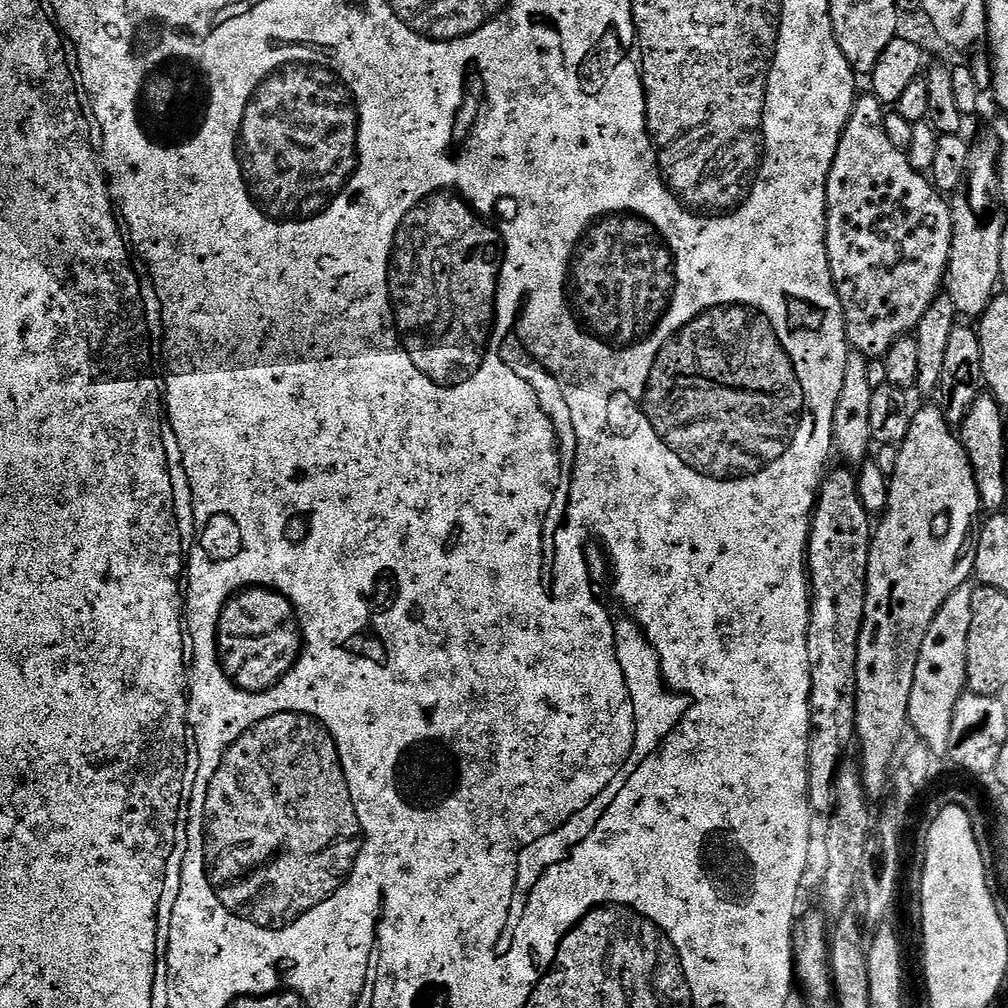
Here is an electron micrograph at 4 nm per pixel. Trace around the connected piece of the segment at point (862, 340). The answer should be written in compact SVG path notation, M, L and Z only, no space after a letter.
M861 95L857 99L852 113L848 116L848 125L844 128L832 169L828 175L828 261L832 267L832 280L836 283L836 290L840 293L840 301L844 304L844 322L848 325L849 345L867 358L873 358L873 356L884 358L900 339L917 331L922 318L945 287L948 259L951 254L953 205L947 204L944 201L947 199L936 188L935 183L928 176L924 177L908 161L909 153L903 148L894 146L894 142L890 142L890 134L886 134L886 126L884 125L885 115L885 105L876 95Z

